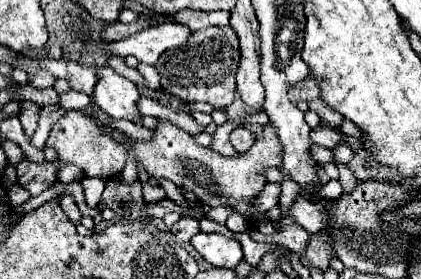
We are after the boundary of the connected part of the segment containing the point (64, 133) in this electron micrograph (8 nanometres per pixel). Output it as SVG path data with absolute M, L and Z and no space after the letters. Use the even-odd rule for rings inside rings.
M68 111L62 119L58 119L54 129L50 131L46 145L54 147L64 163L76 165L86 177L104 177L104 179L112 179L122 173L126 155L130 151L128 147L118 145L110 135L102 133L100 127L82 111Z

